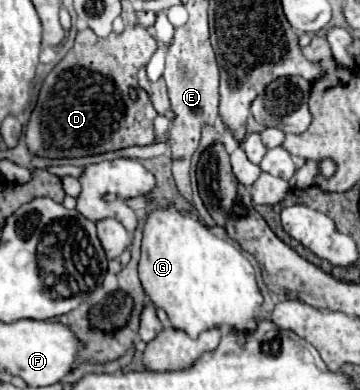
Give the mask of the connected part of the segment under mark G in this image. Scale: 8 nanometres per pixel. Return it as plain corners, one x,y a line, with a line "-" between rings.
156,208
148,214
142,230
142,254
138,264
140,282
144,292
150,296
156,308
162,308
168,314
168,320
174,328
184,330
190,338
196,338
200,332
214,326
232,326
240,332
240,340
256,328
258,308
262,304
262,294
258,292
254,268
248,258
238,250
230,240
214,236
200,220
184,214
178,208

